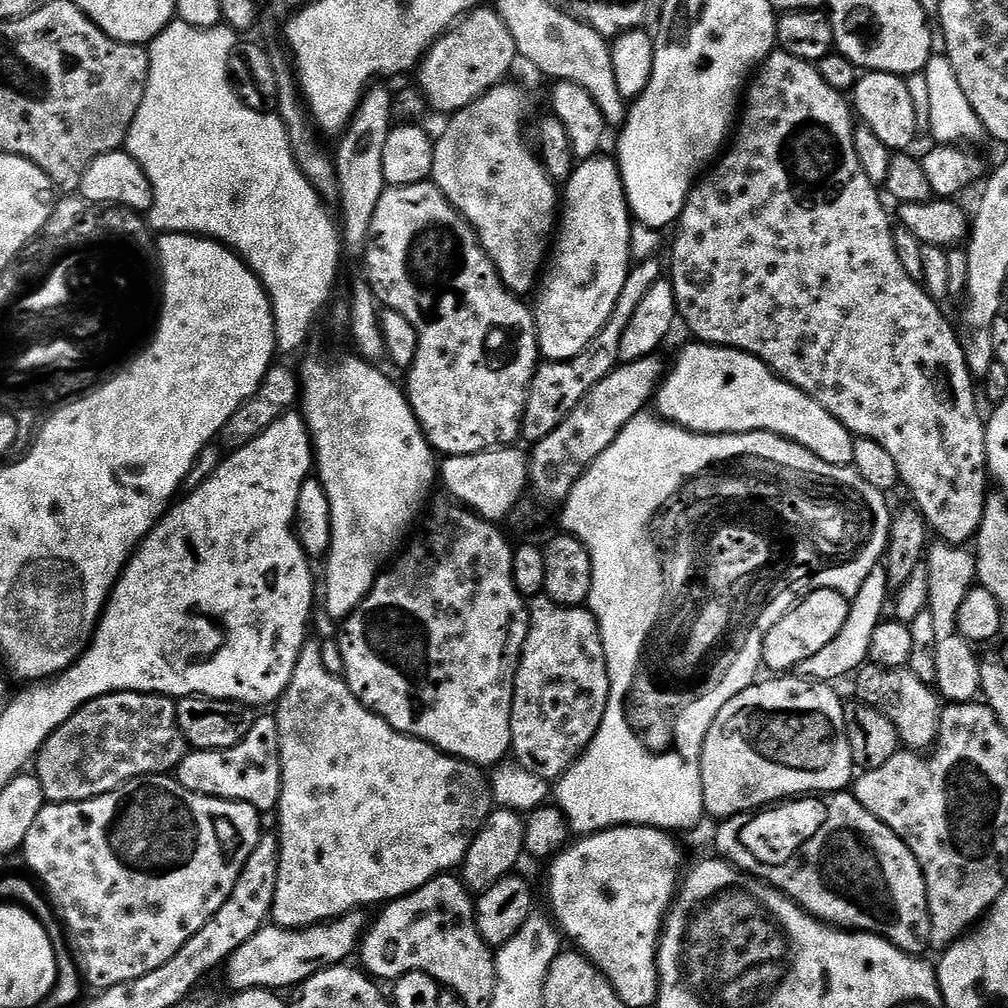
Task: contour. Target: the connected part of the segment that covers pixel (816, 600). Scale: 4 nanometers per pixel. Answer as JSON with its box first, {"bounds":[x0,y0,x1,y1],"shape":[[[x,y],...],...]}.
{"bounds":[762,588,850,674],"shape":[[[829,588],[822,590],[812,590],[809,596],[797,601],[795,606],[789,610],[774,626],[770,626],[770,634],[762,642],[763,667],[768,668],[772,674],[791,673],[806,658],[818,654],[818,650],[823,650],[829,642],[834,642],[838,630],[846,626],[848,609],[850,607],[849,597],[835,592]]]}

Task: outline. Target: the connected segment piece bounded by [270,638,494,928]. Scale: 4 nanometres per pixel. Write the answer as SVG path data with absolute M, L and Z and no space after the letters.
M309 638L304 641L302 654L298 654L298 666L294 666L294 678L290 678L290 686L286 686L286 690L281 694L280 699L274 708L276 725L278 726L278 742L280 743L280 761L282 762L282 786L280 787L280 802L278 805L278 813L280 812L280 829L278 829L280 838L278 890L274 890L274 906L272 907L270 920L271 923L276 924L280 928L309 928L315 924L325 924L328 920L336 920L340 916L346 915L347 912L367 909L367 904L383 906L390 900L396 900L400 896L405 896L414 890L418 890L423 884L430 882L436 876L442 876L451 873L453 870L459 869L464 863L464 859L470 850L470 846L474 842L474 838L482 830L486 818L492 811L494 811L490 780L483 767L471 764L469 760L459 760L457 756L450 756L447 752L440 752L434 745L427 744L424 740L415 740L413 736L407 736L398 730L394 730L382 719L382 717L371 712L366 706L362 706L362 702L350 690L350 686L343 676L330 674L330 670L326 670L326 666L322 666L322 650L320 649L320 645L321 641L319 639L315 640L315 638Z

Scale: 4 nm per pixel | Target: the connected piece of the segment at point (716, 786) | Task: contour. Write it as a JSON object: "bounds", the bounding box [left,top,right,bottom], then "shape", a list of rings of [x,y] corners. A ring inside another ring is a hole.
{"bounds":[700,678,854,822],"shape":[[[768,678],[763,682],[757,682],[744,687],[738,695],[730,698],[726,706],[718,709],[712,716],[712,725],[704,739],[702,746],[702,758],[700,759],[700,773],[702,774],[702,798],[704,799],[704,810],[709,817],[717,816],[717,821],[723,822],[729,816],[737,816],[743,812],[755,812],[763,810],[777,802],[787,801],[789,798],[804,798],[809,794],[831,794],[845,791],[853,783],[854,765],[850,754],[850,742],[846,738],[846,722],[844,721],[845,701],[835,692],[835,687],[824,682],[806,680],[803,678]]]}

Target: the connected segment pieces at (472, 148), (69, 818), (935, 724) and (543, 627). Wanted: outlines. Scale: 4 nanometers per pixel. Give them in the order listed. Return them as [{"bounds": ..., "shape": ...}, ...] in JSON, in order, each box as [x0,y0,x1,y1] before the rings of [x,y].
[{"bounds":[431,82,558,298],"shape":[[[512,82],[495,84],[489,92],[479,96],[470,106],[466,106],[462,110],[451,113],[448,125],[444,128],[444,133],[439,137],[435,137],[432,149],[434,150],[434,166],[432,167],[431,183],[438,186],[438,190],[442,190],[442,194],[446,194],[446,198],[454,206],[454,210],[458,210],[458,214],[462,214],[466,218],[466,222],[476,232],[477,238],[480,240],[482,250],[486,252],[490,258],[490,262],[494,264],[498,270],[498,274],[502,278],[502,282],[511,292],[521,298],[527,297],[527,292],[531,293],[537,287],[538,281],[542,276],[542,269],[546,264],[546,257],[550,252],[550,241],[553,239],[554,233],[558,228],[558,188],[553,180],[548,177],[548,171],[544,169],[544,162],[539,155],[528,145],[528,140],[524,137],[524,127],[528,124],[528,115],[532,112],[532,100],[528,97],[528,92],[524,88],[515,88]]]},{"bounds":[22,775,262,990],"shape":[[[171,775],[139,776],[136,780],[118,786],[113,792],[89,800],[69,804],[45,803],[44,808],[38,810],[38,818],[34,818],[34,823],[26,834],[22,857],[24,856],[29,870],[33,872],[31,875],[43,885],[46,892],[48,887],[47,895],[70,937],[83,983],[87,987],[89,984],[90,987],[96,988],[95,990],[103,990],[134,982],[134,978],[142,978],[150,974],[150,970],[166,966],[166,962],[170,962],[170,958],[174,958],[174,954],[178,954],[178,950],[182,950],[182,946],[186,946],[186,942],[190,942],[190,938],[194,938],[194,934],[198,934],[198,930],[202,930],[202,926],[206,926],[206,922],[210,922],[210,918],[214,918],[214,914],[222,910],[222,902],[230,898],[230,890],[234,890],[238,874],[242,874],[242,866],[246,866],[246,858],[250,858],[254,846],[258,846],[262,835],[260,820],[262,814],[254,806],[240,804],[236,800],[219,800],[213,796],[194,794]]]},{"bounds":[855,662,942,750],"shape":[[[871,662],[855,673],[855,699],[868,704],[874,710],[886,714],[900,735],[901,745],[908,750],[928,750],[936,743],[936,735],[940,732],[940,710],[942,700],[939,695],[918,674],[908,668],[879,668]]]},{"bounds":[510,598,610,781],"shape":[[[547,598],[533,599],[528,613],[526,642],[516,671],[510,714],[511,755],[515,763],[526,766],[526,770],[538,774],[538,778],[559,781],[598,734],[609,698],[610,674],[606,670],[606,654],[595,614],[584,606],[567,608]]]}]

